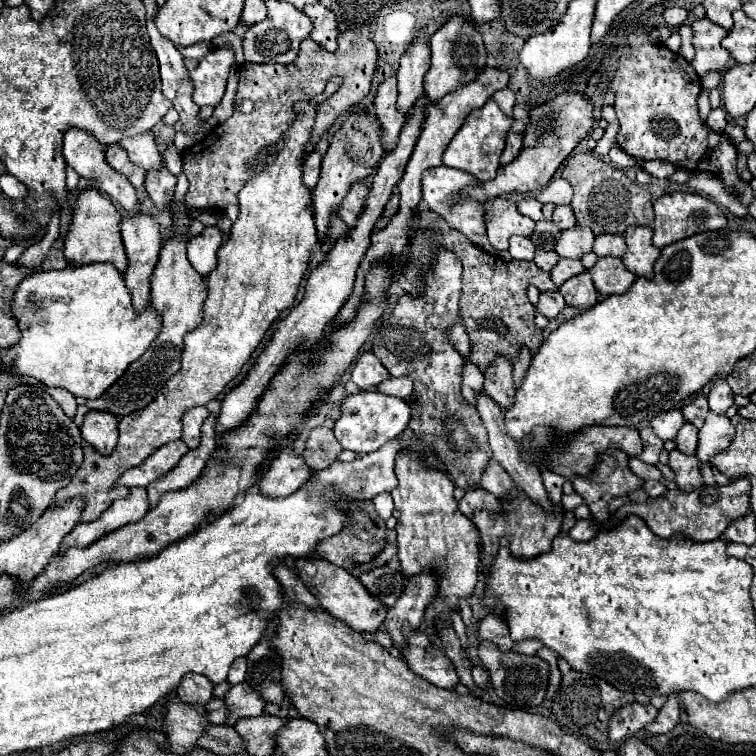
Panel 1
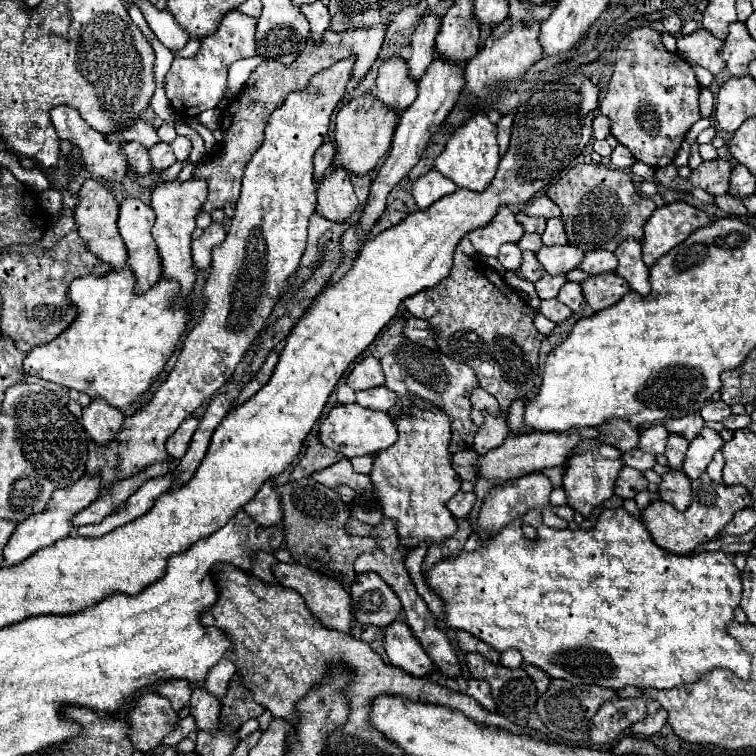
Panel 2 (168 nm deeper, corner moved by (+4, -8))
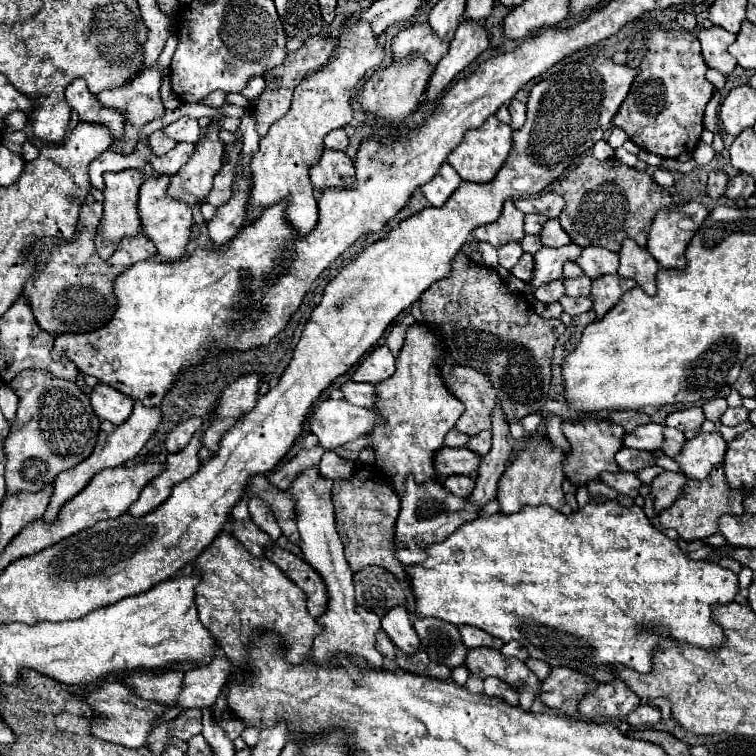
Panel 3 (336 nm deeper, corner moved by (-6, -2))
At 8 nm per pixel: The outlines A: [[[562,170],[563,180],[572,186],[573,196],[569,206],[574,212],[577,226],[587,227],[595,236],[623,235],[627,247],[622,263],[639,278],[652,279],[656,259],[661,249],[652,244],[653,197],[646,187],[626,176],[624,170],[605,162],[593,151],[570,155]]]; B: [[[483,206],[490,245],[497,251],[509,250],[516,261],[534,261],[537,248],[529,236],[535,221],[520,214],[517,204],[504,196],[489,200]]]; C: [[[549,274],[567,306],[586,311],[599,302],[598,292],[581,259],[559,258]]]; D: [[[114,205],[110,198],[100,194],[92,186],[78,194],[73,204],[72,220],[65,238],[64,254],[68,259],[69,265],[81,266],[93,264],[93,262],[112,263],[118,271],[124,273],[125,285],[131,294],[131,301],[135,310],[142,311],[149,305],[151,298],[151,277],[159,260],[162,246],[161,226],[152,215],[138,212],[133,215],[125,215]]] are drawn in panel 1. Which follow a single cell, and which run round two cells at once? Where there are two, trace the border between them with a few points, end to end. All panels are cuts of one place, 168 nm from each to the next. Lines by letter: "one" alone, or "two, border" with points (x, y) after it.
A: two, border (652, 227), (632, 225), (623, 234)
B: two, border (528, 237), (514, 234), (508, 240), (509, 249)
C: two, border (584, 271), (566, 279), (557, 287)
D: two, border (124, 214), (118, 224), (127, 259), (124, 273)

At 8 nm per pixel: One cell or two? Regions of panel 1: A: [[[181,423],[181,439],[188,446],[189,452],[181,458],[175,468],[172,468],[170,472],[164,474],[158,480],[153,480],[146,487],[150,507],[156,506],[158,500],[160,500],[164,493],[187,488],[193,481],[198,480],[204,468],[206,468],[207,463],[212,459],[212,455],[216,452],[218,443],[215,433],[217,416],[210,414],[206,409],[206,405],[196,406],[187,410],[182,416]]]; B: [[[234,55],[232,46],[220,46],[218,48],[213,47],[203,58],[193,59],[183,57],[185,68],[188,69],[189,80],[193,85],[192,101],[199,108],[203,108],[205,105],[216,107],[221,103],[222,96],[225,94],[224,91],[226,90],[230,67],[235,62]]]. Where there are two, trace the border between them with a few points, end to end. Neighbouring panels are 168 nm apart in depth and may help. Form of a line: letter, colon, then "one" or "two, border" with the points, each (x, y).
A: two, border (210, 414), (200, 426), (199, 443), (194, 449), (189, 449)
B: one

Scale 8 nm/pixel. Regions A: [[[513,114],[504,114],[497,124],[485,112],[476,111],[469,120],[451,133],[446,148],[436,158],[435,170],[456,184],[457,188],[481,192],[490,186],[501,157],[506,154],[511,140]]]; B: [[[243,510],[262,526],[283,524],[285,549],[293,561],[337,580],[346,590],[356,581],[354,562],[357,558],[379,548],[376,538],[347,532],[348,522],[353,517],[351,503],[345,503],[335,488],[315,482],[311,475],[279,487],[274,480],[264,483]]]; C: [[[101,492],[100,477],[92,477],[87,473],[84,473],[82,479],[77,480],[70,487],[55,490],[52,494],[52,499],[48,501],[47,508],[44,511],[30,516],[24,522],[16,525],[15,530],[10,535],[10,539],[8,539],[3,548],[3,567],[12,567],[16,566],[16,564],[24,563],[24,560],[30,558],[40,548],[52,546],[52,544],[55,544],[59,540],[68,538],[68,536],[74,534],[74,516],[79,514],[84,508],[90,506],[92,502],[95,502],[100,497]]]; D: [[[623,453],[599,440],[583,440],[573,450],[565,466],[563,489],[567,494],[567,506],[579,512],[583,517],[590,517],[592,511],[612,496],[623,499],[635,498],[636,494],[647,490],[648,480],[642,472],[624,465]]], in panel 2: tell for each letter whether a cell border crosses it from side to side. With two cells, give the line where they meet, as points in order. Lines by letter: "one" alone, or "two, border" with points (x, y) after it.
A: two, border (497, 124), (496, 143), (500, 157)
B: two, border (277, 487), (283, 514), (282, 523)
C: one
D: two, border (624, 465), (615, 481), (615, 494)

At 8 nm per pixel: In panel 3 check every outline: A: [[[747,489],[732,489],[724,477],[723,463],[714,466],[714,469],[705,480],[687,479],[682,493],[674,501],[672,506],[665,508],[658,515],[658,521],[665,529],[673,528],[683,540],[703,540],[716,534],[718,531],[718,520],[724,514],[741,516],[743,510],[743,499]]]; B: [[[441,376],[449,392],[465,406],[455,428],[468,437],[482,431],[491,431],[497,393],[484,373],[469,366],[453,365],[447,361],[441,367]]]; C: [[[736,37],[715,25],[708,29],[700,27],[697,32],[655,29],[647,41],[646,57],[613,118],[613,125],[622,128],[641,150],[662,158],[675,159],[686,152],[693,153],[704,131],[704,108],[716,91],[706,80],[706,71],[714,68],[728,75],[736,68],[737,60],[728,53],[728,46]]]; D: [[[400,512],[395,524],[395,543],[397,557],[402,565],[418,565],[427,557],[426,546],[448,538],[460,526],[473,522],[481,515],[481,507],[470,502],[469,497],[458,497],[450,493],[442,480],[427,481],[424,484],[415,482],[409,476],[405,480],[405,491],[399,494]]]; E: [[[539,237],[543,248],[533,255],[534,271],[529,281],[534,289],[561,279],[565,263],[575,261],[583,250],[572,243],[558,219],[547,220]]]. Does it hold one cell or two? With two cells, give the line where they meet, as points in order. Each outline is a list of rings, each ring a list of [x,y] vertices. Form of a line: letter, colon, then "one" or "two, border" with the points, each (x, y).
A: one
B: one
C: two, border (696, 32), (700, 53), (709, 68)
D: one
E: two, border (571, 243), (557, 247), (543, 246)

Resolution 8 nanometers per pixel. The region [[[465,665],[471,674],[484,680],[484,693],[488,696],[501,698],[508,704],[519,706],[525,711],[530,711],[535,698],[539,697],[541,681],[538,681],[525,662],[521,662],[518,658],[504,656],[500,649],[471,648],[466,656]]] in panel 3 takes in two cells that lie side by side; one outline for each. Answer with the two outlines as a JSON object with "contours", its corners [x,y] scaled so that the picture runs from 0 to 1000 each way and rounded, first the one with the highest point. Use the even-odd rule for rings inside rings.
{"contours":[[[[623,857],[615,872],[616,884],[640,899],[661,897],[687,917],[687,935],[701,940],[708,923],[713,922],[714,903],[694,876],[685,870],[669,869],[661,858]]],[[[647,896],[640,898],[640,917],[655,921],[672,929],[672,931],[687,934],[687,917],[675,905],[661,897]]]]}

